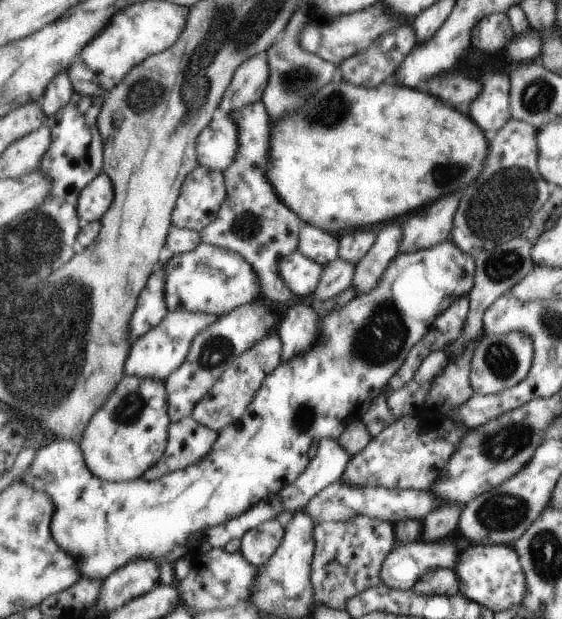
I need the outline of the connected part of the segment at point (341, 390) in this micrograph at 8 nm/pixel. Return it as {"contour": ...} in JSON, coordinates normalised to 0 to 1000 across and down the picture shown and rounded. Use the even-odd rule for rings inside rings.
{"contour":[[[802,384],[762,402],[749,402],[747,405],[735,405],[731,409],[710,409],[696,422],[671,467],[648,480],[628,483],[610,499],[598,501],[598,504],[591,504],[584,512],[571,515],[577,530],[573,532],[569,553],[553,567],[525,577],[514,585],[514,591],[502,585],[493,593],[493,598],[480,609],[473,611],[473,616],[454,638],[452,648],[445,653],[445,659],[438,662],[438,667],[418,685],[402,688],[400,693],[390,698],[388,712],[383,714],[379,727],[374,730],[375,740],[365,740],[361,746],[354,746],[347,753],[336,753],[333,759],[319,759],[311,766],[295,766],[294,771],[272,779],[254,772],[210,780],[185,777],[155,753],[155,745],[141,712],[101,709],[91,717],[66,727],[57,751],[32,775],[91,803],[100,819],[100,829],[94,832],[91,845],[91,863],[98,876],[112,889],[117,889],[123,897],[135,901],[139,922],[146,927],[148,934],[157,932],[158,935],[185,939],[208,919],[217,919],[221,914],[230,913],[233,906],[242,906],[244,903],[279,905],[292,901],[297,908],[308,911],[315,905],[322,905],[322,901],[335,901],[345,889],[354,889],[358,872],[351,872],[351,866],[361,866],[367,859],[365,853],[390,850],[390,847],[397,847],[404,840],[425,837],[432,827],[448,822],[466,808],[477,806],[479,801],[486,801],[488,798],[496,798],[511,784],[521,782],[546,759],[546,754],[552,753],[555,742],[550,740],[550,727],[553,727],[553,721],[557,721],[560,711],[564,711],[566,717],[580,708],[600,711],[607,701],[616,698],[616,691],[623,685],[642,679],[642,672],[653,669],[653,662],[660,659],[660,653],[667,649],[667,643],[683,633],[683,628],[692,620],[690,614],[721,588],[731,564],[747,549],[753,549],[753,544],[767,533],[774,515],[783,507],[788,507],[815,481],[820,481],[824,477],[835,477],[843,467],[845,438],[847,417],[840,410],[824,407]]]}

